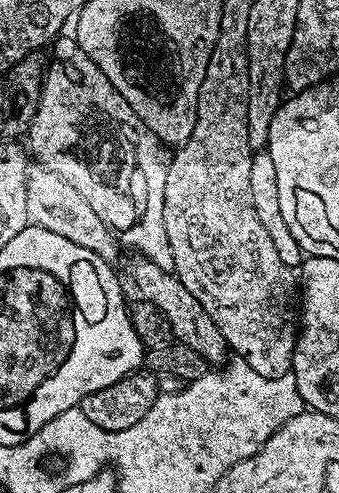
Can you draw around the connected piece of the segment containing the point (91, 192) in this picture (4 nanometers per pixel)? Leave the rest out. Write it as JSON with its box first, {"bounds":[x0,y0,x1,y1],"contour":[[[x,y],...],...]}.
{"bounds":[26,42,174,272],"contour":[[[69,42],[65,46],[64,56],[66,59],[72,60],[72,76],[59,76],[58,73],[50,73],[49,71],[43,77],[37,112],[34,114],[34,118],[26,133],[26,140],[32,143],[32,148],[30,147],[31,155],[35,157],[40,166],[49,168],[54,174],[64,178],[70,186],[74,186],[75,190],[82,194],[82,198],[86,198],[86,203],[98,213],[98,218],[102,218],[102,222],[106,222],[108,227],[118,234],[119,243],[125,249],[133,248],[133,253],[146,257],[150,262],[154,262],[154,266],[162,266],[162,270],[167,272],[173,271],[174,254],[170,246],[170,238],[166,238],[166,222],[162,222],[162,198],[166,194],[166,174],[168,173],[168,162],[170,159],[169,149],[148,129],[146,122],[142,122],[142,118],[138,118],[138,114],[134,114],[130,102],[126,102],[126,98],[122,98],[122,94],[118,94],[118,90],[109,82],[106,74],[102,74],[100,67],[85,52],[79,51],[75,43]]]}

